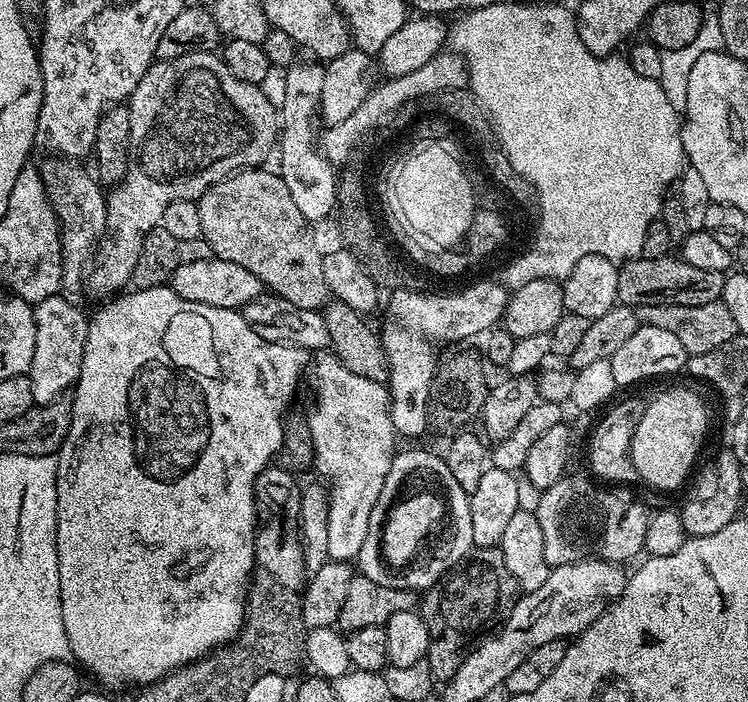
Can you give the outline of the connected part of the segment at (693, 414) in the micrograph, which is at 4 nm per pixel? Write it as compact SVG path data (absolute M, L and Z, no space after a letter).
M668 388L647 401L647 408L632 438L632 466L636 475L652 488L672 492L688 476L704 435L708 432L708 408L696 392L688 388Z

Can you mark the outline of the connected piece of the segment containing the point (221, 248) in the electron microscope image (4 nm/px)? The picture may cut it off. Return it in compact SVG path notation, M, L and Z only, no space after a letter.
M264 166L245 168L210 186L200 195L197 208L201 218L201 237L210 246L215 259L246 266L246 270L257 276L265 289L286 298L286 302L294 302L294 306L306 310L323 309L329 303L330 293L326 286L326 274L322 270L324 257L321 249L308 245L312 236L304 229L304 215L302 210L298 210L294 198L290 198L284 177L266 169Z

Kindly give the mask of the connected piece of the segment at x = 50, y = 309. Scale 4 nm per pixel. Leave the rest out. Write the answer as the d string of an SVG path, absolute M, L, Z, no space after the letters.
M57 294L46 298L42 303L35 305L33 314L34 326L34 354L30 375L32 377L32 389L34 390L34 405L49 404L61 399L75 385L82 370L82 358L86 350L86 338L88 337L88 320L82 313L76 312L76 308L63 295Z

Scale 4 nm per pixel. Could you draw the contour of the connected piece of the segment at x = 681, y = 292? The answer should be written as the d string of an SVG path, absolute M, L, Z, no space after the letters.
M641 254L635 260L619 265L617 301L632 309L643 304L673 304L674 306L703 306L720 300L724 294L725 273L718 270L702 270L690 266L679 255L648 256Z

